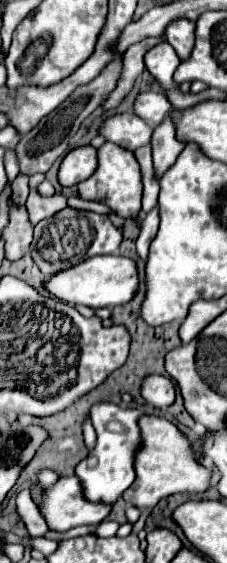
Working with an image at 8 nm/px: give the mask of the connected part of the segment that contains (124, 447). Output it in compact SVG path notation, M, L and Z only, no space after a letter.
M102 402L92 406L90 418L98 434L96 448L76 466L76 476L82 480L84 496L90 502L106 502L114 504L122 492L134 482L134 452L142 448L142 438L138 432L138 416L142 416L140 410L126 408L122 410L116 404Z

